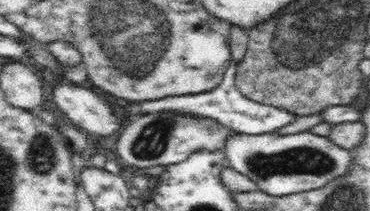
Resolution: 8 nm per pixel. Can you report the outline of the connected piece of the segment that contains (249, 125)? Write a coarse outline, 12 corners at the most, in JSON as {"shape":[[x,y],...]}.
{"shape":[[230,59],[206,93],[133,103],[124,115],[178,112],[238,134],[272,133],[293,112],[248,99]]}

